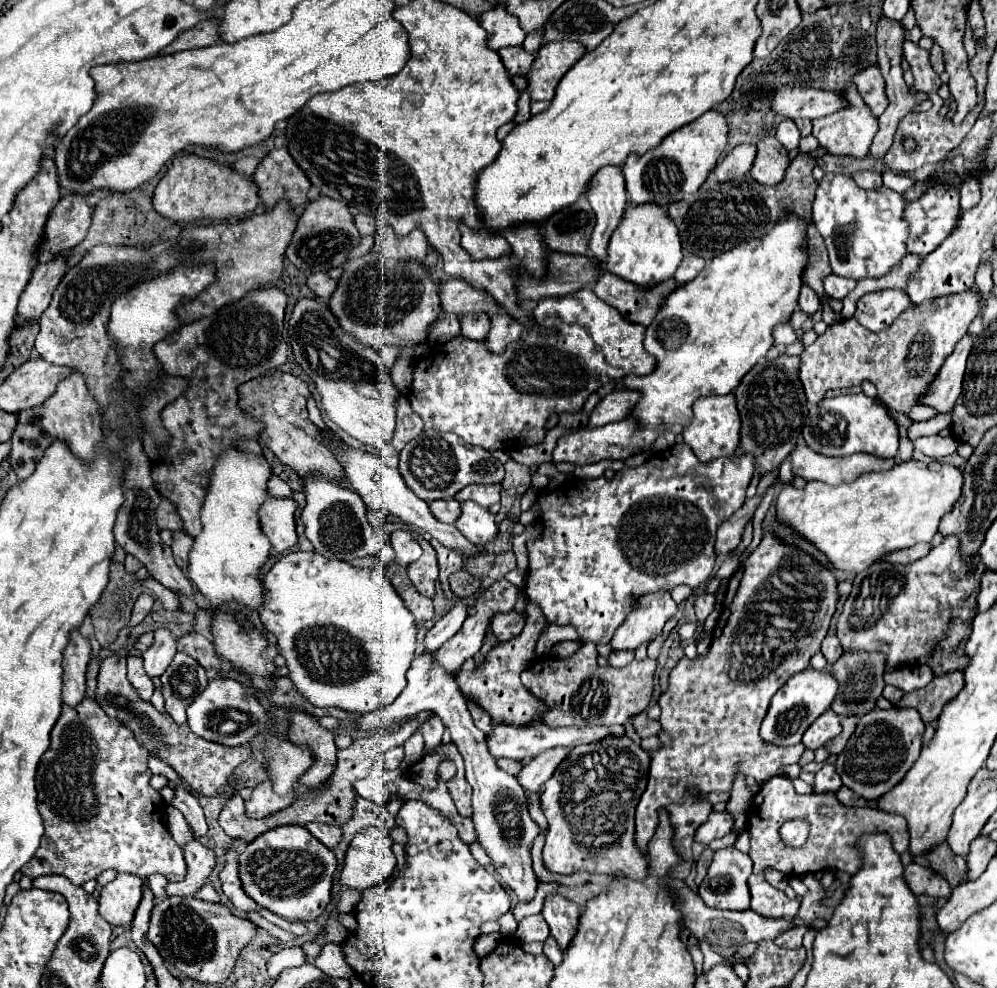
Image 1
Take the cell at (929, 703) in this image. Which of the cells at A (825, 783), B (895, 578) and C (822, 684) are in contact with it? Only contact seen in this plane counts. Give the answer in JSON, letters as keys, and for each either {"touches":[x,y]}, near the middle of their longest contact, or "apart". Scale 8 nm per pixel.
{"A":"apart","B":{"touches":[949,671]},"C":"apart"}

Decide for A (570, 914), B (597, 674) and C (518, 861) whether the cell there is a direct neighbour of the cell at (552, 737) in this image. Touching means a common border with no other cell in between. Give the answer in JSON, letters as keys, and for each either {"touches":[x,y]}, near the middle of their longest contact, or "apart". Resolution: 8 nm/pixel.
{"A":"apart","B":{"touches":[581,725]},"C":{"touches":[489,749]}}

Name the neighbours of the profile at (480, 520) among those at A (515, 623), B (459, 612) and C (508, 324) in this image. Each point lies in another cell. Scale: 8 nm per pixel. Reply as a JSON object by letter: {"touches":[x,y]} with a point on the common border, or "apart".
{"A":"apart","B":"apart","C":"apart"}

